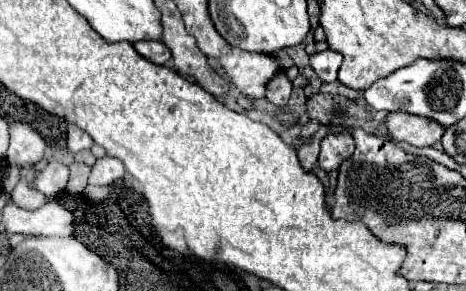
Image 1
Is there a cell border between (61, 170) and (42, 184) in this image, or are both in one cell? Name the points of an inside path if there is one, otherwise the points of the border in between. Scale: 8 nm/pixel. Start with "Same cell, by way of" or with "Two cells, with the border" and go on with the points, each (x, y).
Same cell, by way of (52, 180)

